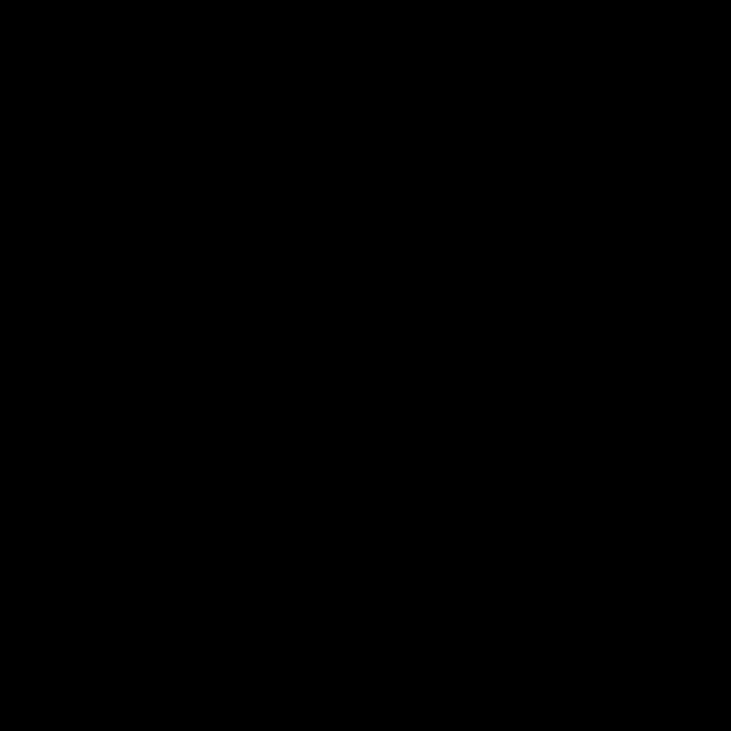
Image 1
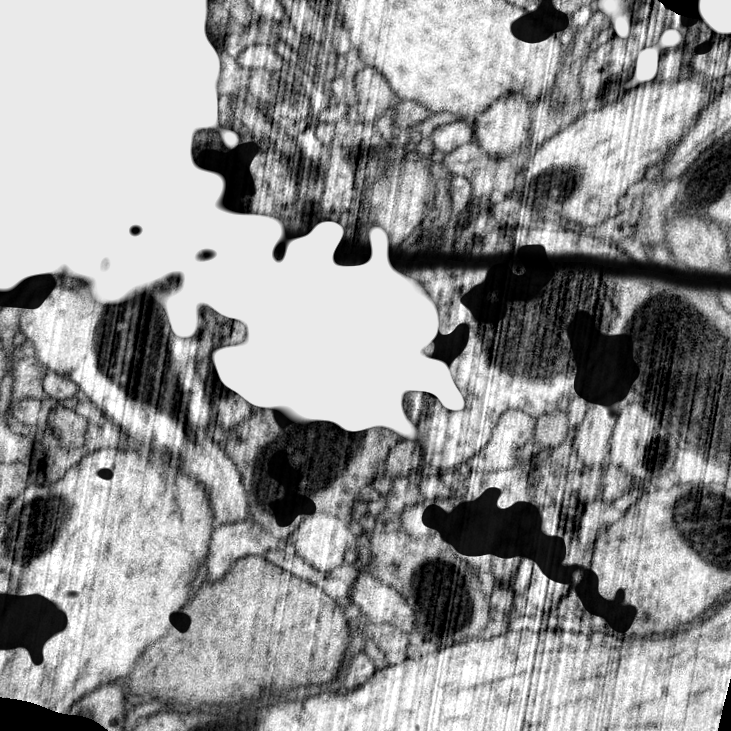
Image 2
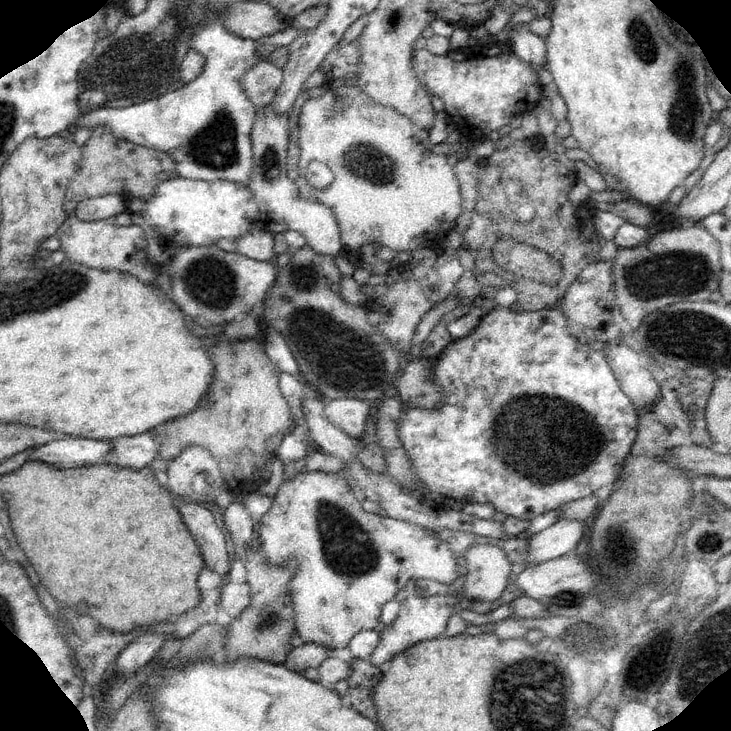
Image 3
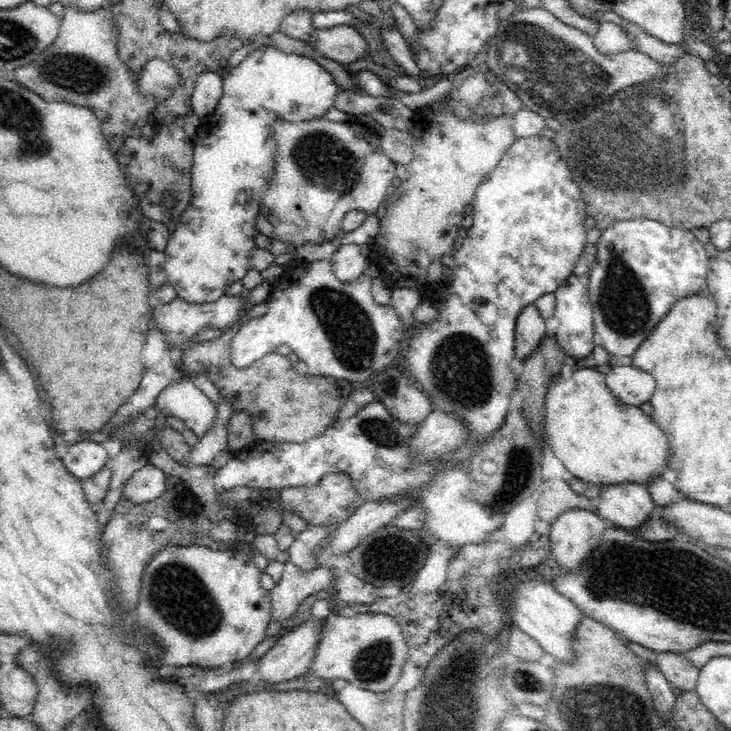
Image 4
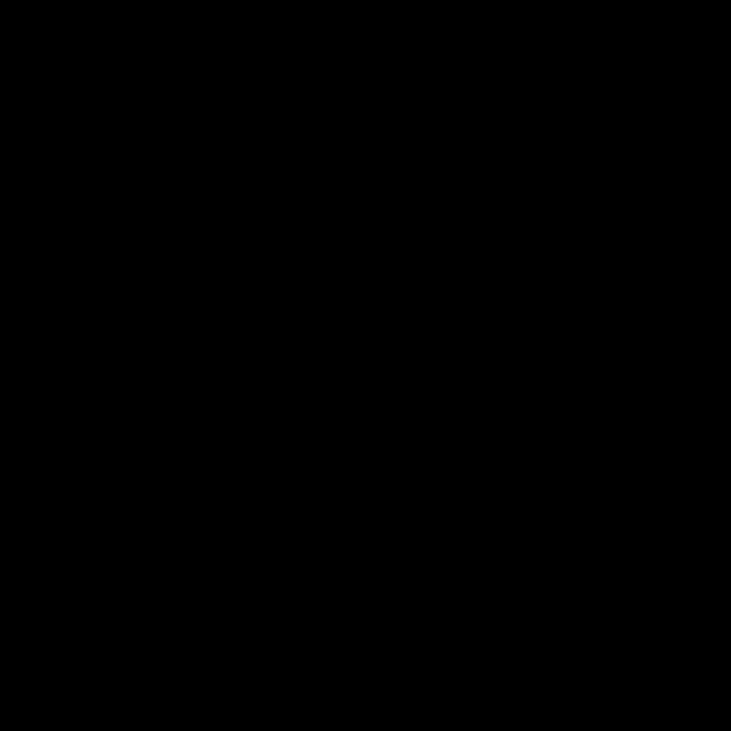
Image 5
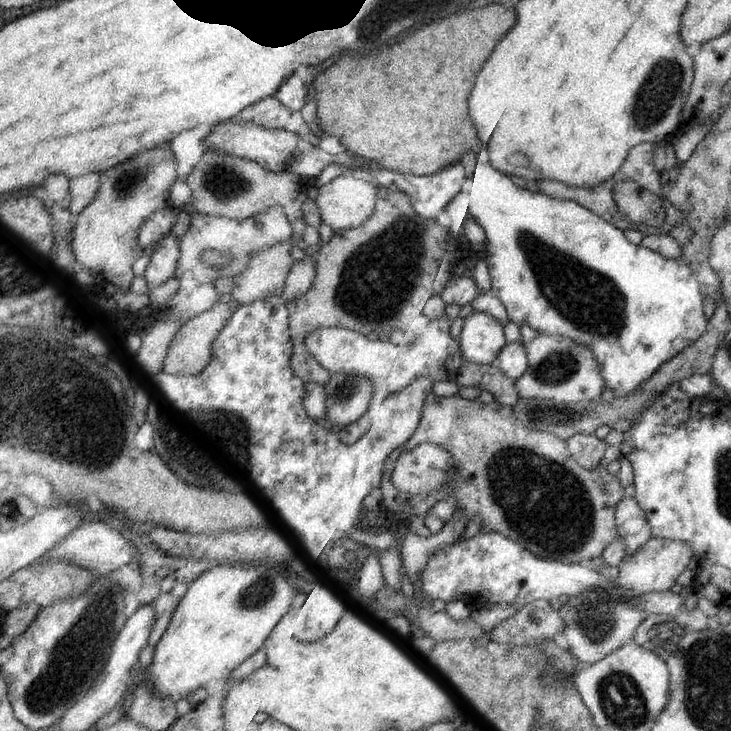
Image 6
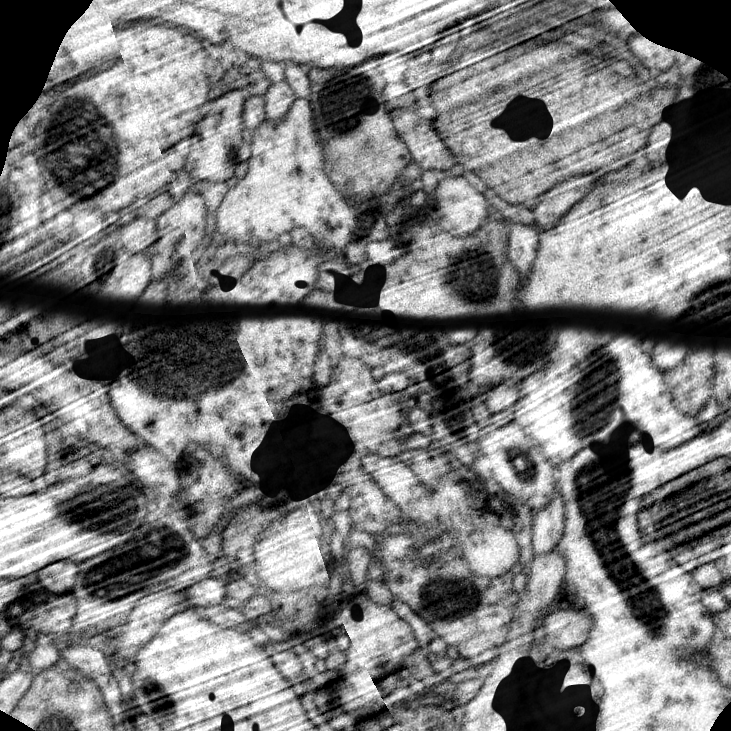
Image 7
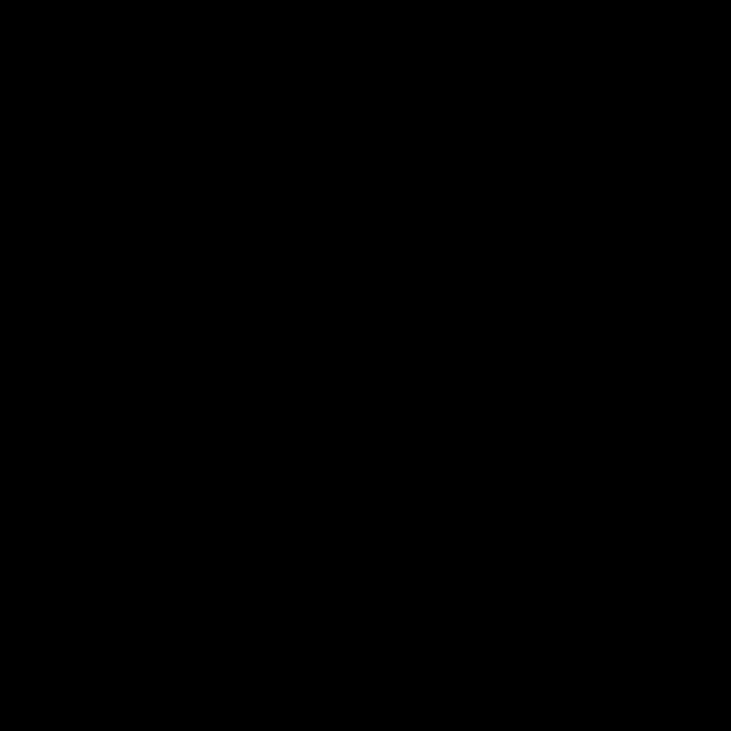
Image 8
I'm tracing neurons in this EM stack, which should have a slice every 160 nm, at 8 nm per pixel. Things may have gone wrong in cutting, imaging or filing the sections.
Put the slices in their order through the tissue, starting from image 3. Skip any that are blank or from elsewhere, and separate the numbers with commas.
3, 7, 2, 6, 4

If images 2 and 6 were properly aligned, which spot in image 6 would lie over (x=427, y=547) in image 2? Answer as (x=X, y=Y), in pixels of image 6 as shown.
(x=247, y=216)

